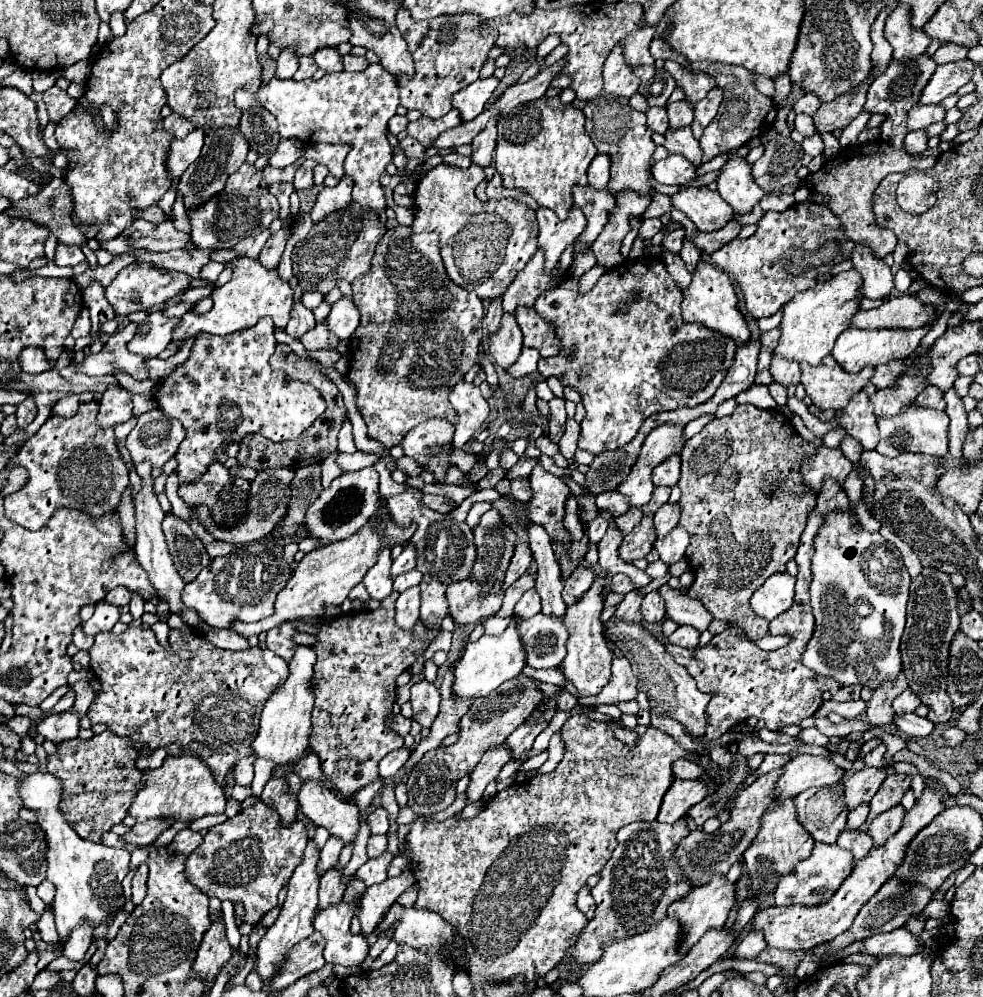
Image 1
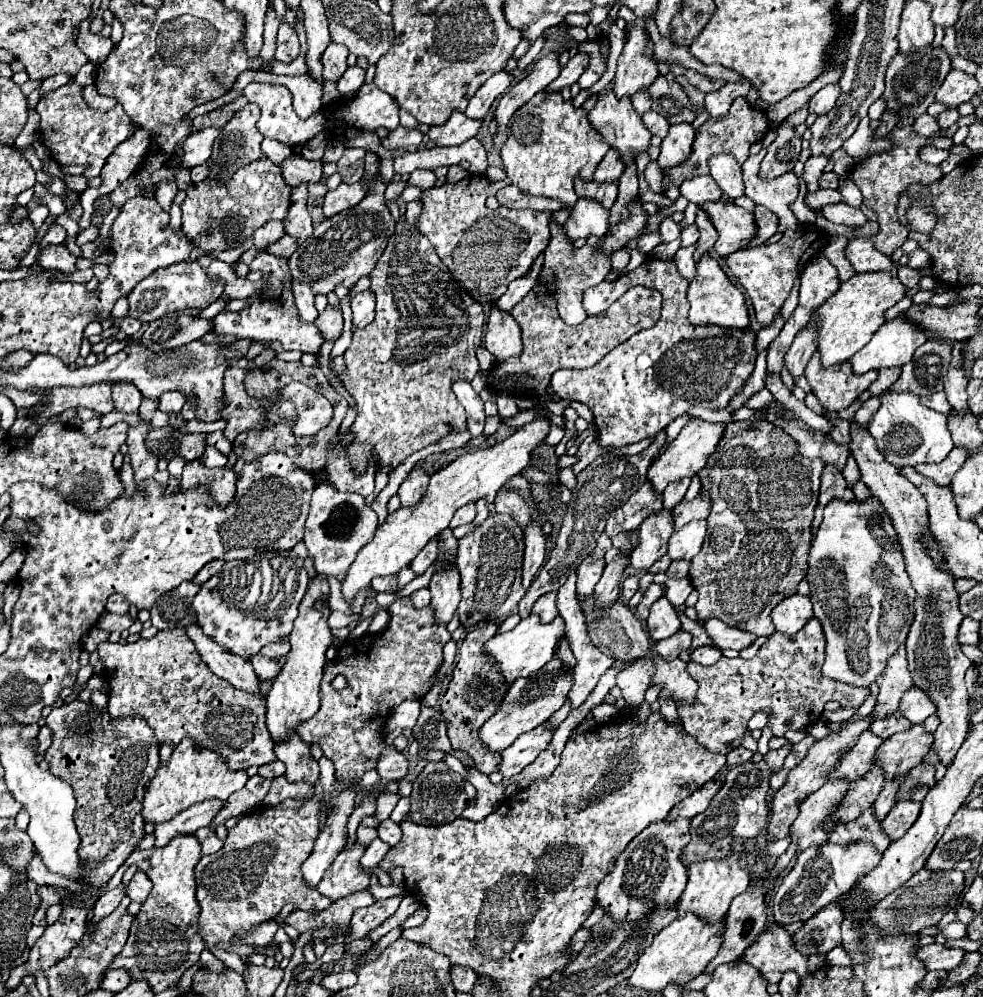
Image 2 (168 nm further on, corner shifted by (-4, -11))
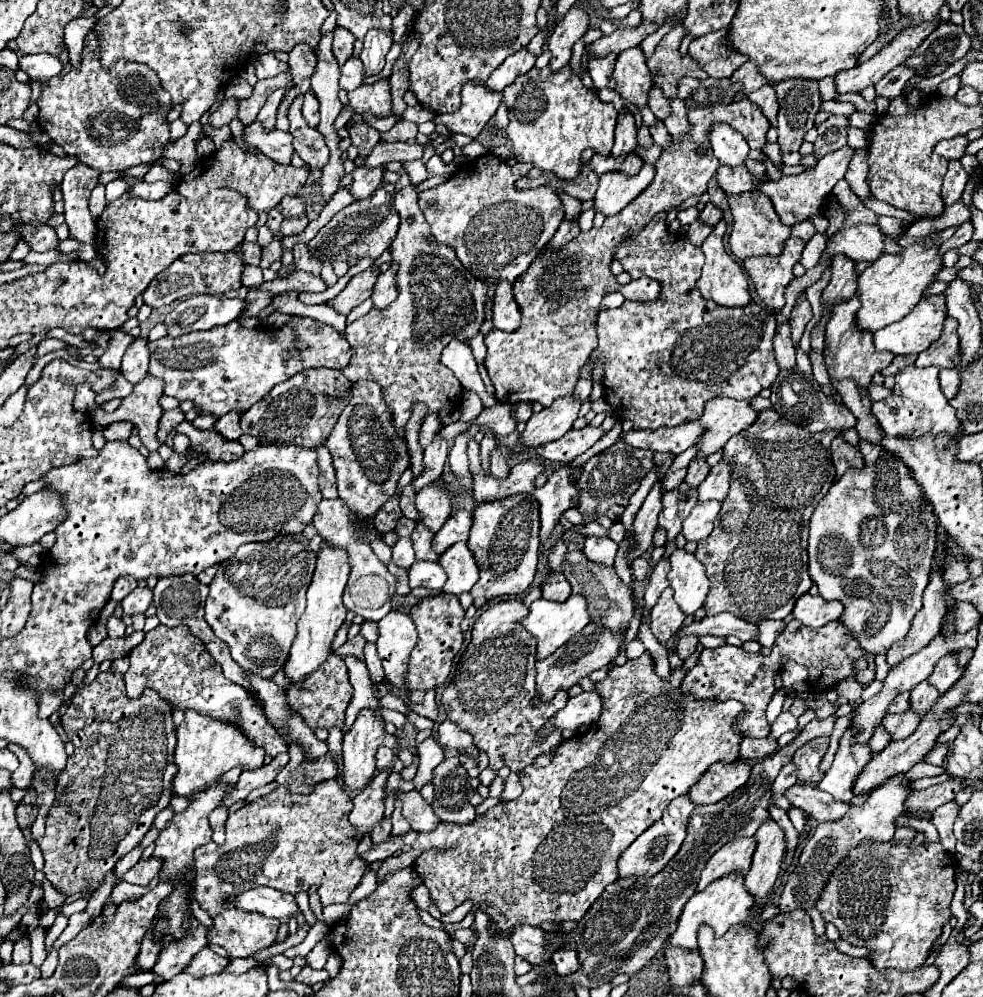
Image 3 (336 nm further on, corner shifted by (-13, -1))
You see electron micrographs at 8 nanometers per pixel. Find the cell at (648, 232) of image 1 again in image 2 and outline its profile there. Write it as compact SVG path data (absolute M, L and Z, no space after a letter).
M664 219L664 221L660 223L658 233L660 233L662 243L670 243L670 241L674 241L674 239L680 237L680 225L674 223L672 219Z

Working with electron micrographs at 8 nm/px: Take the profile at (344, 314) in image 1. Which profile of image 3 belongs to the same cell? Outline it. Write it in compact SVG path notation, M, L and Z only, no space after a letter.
M391 263L391 267L379 275L379 279L375 283L375 291L371 295L375 309L385 309L389 303L393 303L397 299L397 295L399 295L397 285L395 285L397 269L399 269L399 265Z

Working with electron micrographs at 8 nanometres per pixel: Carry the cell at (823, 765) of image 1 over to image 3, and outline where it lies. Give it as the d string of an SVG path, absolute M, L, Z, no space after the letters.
M907 707L903 713L895 713L895 715L887 713L883 717L883 725L891 733L893 739L909 737L919 727L919 721L921 721L921 715L917 711L913 711L911 707Z

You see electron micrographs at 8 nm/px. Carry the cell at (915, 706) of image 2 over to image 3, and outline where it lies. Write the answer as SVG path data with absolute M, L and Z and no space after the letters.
M945 655L937 661L935 671L931 673L931 677L927 679L929 683L935 683L935 687L939 689L939 693L947 691L959 677L963 675L963 669L957 663L957 655Z

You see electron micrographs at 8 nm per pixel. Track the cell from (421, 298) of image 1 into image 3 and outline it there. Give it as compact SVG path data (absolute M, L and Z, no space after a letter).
M413 187L397 191L393 205L401 215L401 227L391 245L393 261L399 263L399 297L389 307L369 311L347 325L345 335L355 353L343 369L343 375L349 381L371 379L379 383L385 403L393 413L393 423L399 435L403 435L415 401L425 403L429 411L441 411L443 407L455 407L459 403L457 395L463 387L459 379L441 365L439 355L451 339L469 341L479 333L479 325L485 319L487 287L461 265L451 247L431 235Z

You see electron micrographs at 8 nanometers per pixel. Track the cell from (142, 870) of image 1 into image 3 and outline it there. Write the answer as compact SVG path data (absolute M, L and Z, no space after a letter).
M155 857L149 859L139 859L137 865L133 865L127 873L123 873L123 881L133 883L133 885L149 885L149 881L153 877L157 877L157 873L161 871L161 861Z

